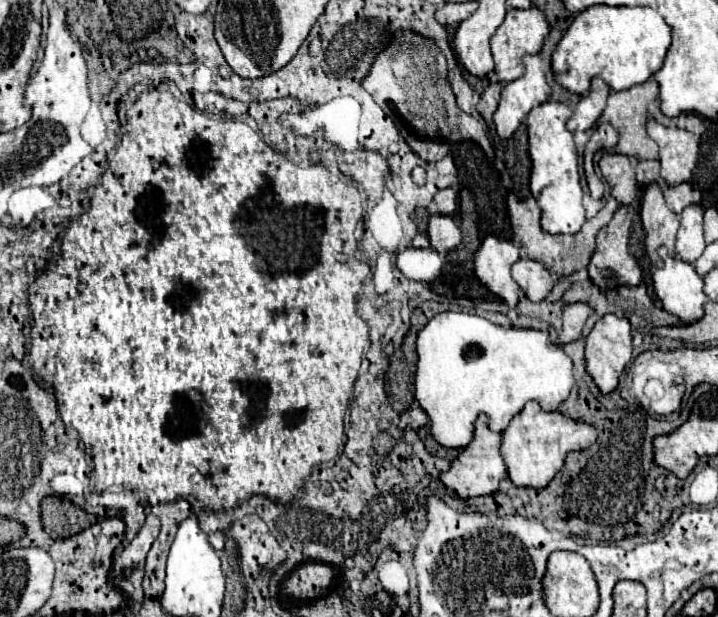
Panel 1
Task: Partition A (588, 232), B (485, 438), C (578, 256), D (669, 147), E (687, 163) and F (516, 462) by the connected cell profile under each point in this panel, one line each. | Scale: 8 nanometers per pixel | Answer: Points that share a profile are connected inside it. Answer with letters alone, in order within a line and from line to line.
A C
B
D E
F

